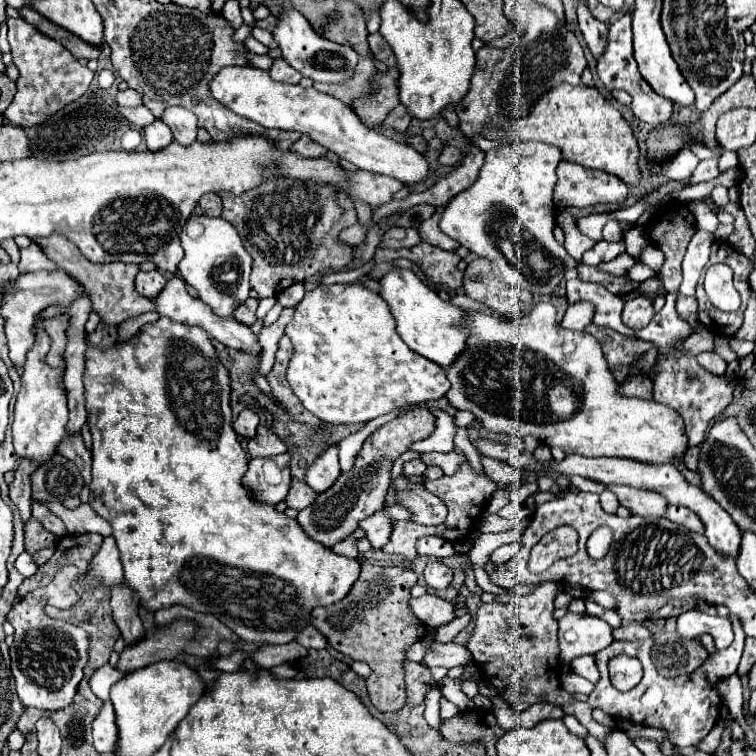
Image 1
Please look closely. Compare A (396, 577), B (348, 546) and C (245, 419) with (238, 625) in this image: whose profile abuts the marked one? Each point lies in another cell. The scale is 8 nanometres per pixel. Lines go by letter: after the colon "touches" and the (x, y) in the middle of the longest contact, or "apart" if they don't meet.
A: touches (337, 601)
B: touches (343, 555)
C: touches (234, 428)

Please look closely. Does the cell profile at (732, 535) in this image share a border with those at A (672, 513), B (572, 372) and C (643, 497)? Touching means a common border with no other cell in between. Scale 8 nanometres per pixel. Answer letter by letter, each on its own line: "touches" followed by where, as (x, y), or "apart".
A: touches (692, 511)
B: touches (619, 457)
C: touches (640, 488)

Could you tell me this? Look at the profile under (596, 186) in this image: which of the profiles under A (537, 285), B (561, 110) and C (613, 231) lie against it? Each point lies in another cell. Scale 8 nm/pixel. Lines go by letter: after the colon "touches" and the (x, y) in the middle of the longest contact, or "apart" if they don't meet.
A: touches (554, 186)
B: touches (597, 169)
C: apart

